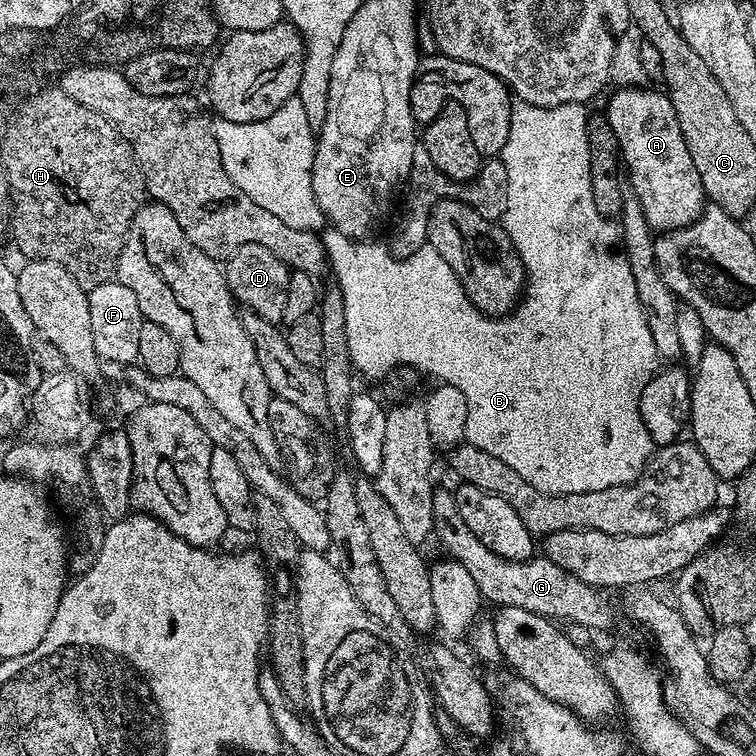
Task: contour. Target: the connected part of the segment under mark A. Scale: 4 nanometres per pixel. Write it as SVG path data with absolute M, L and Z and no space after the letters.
M624 86L616 90L608 104L606 119L620 143L623 167L628 167L632 175L630 189L641 203L646 224L657 233L667 234L697 220L706 205L706 195L670 98L663 91L651 92L640 87Z

